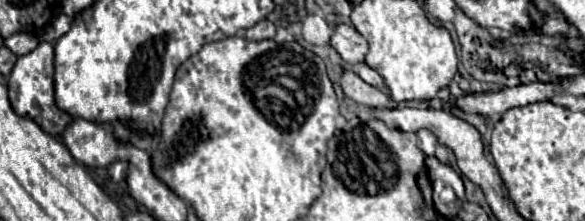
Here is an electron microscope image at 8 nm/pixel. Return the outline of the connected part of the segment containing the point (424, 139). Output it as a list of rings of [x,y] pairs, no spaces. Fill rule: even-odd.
[[[420,129],[420,131],[416,133],[416,137],[418,137],[418,147],[420,147],[428,157],[432,157],[434,151],[436,151],[436,145],[438,145],[436,135],[430,133],[430,131],[426,131],[426,129]]]

